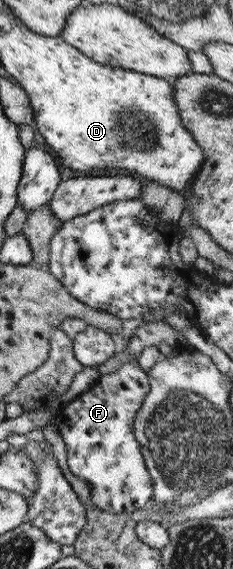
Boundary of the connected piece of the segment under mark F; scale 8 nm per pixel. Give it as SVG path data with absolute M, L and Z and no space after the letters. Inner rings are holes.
M136 359L118 362L119 369L99 375L86 392L62 404L54 417L66 450L67 470L85 481L95 508L111 514L141 510L153 495L151 477L133 436L133 419L149 391L146 373Z

